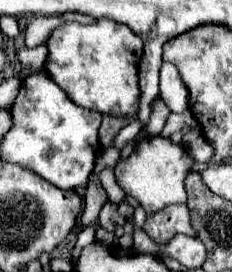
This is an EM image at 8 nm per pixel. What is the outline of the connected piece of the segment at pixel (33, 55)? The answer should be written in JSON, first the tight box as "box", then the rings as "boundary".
{"box":[17,43,49,69],"boundary":[[[41,43],[41,45],[37,45],[35,49],[21,47],[17,55],[19,55],[19,61],[21,61],[23,67],[37,67],[37,69],[39,69],[39,67],[45,65],[49,51],[47,51],[47,45]]]}

